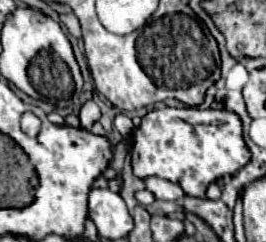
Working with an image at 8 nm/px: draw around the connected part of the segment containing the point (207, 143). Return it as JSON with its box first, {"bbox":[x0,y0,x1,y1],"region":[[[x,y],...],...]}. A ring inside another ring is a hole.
{"bbox":[132,108,250,196],"region":[[[160,108],[152,110],[142,118],[140,128],[134,130],[132,144],[132,168],[138,178],[158,176],[182,186],[188,196],[206,196],[208,184],[216,182],[220,176],[234,176],[250,160],[250,150],[242,136],[242,120],[230,110],[200,110],[200,108]]]}

